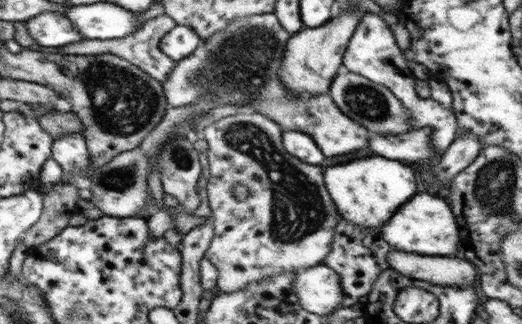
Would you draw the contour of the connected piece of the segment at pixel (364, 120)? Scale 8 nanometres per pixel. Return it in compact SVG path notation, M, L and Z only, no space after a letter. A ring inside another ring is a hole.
M350 71L337 74L327 93L345 115L349 115L353 121L357 121L368 132L385 135L411 133L409 110L406 110L397 96L384 85Z

